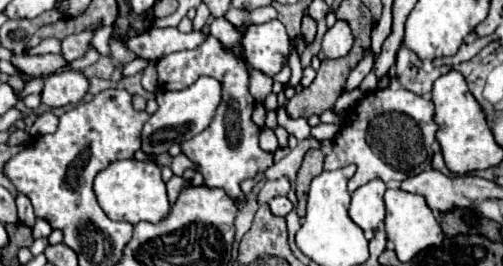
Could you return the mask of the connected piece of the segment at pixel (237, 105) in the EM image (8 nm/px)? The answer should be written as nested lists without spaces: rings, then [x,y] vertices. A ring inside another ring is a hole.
[[[208,37],[200,47],[192,51],[180,51],[170,53],[158,59],[158,85],[164,91],[176,91],[190,87],[200,75],[210,75],[222,83],[222,103],[216,111],[210,127],[202,131],[202,135],[196,135],[190,141],[182,143],[182,153],[198,163],[198,171],[204,175],[204,185],[208,187],[220,187],[230,197],[242,201],[244,193],[240,191],[240,183],[244,179],[252,179],[258,171],[264,171],[272,165],[272,155],[264,153],[258,147],[258,135],[260,129],[254,125],[252,111],[254,111],[254,97],[248,91],[250,85],[250,71],[242,57],[232,53],[222,41],[216,37]]]

